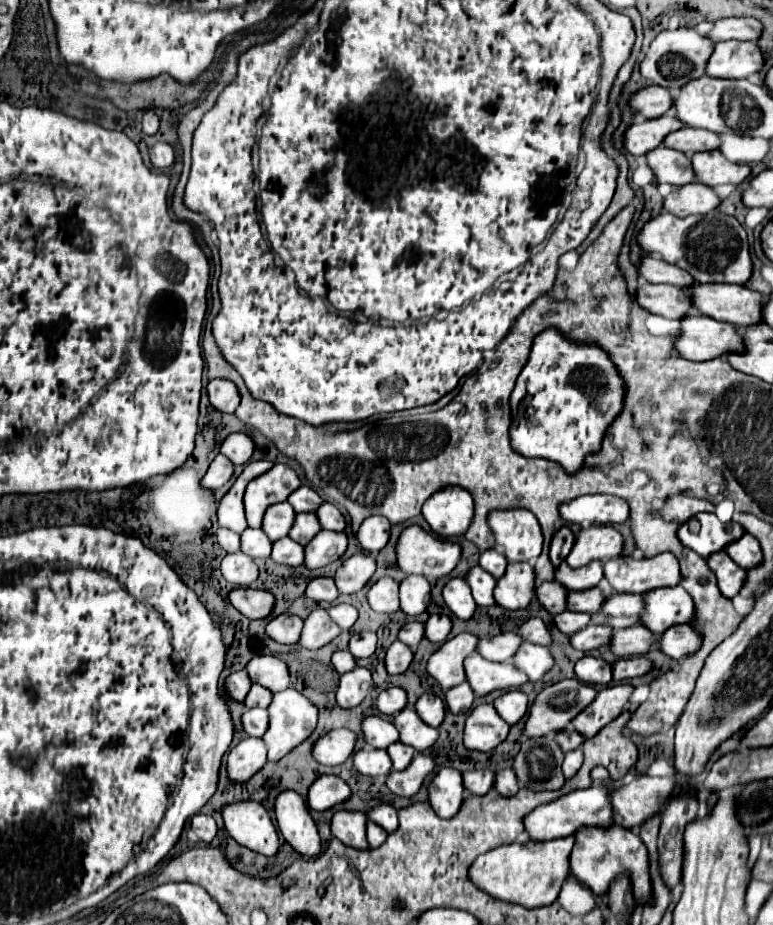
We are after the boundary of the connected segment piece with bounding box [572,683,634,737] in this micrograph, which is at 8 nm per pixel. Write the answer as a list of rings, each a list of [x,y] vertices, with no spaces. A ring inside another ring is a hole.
[[[628,683],[602,689],[598,693],[598,699],[594,699],[594,703],[590,703],[590,707],[586,707],[586,711],[582,711],[582,715],[578,715],[572,725],[584,737],[594,737],[604,725],[614,721],[624,711],[632,691],[634,687]]]

